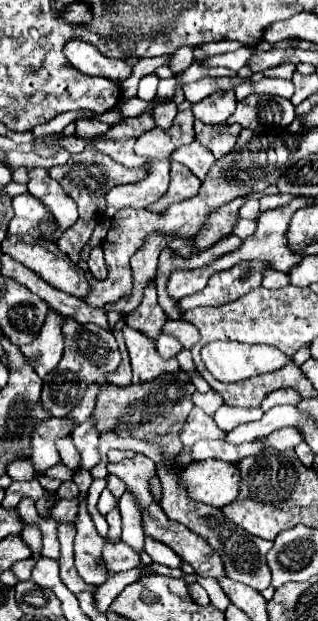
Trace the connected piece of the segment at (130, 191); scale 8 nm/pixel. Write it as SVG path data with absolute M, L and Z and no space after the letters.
M148 160L146 164L152 164L152 172L136 184L122 184L116 188L110 188L106 194L108 204L112 204L116 210L120 208L148 208L152 202L156 202L164 192L168 190L168 172L170 162L168 160Z

